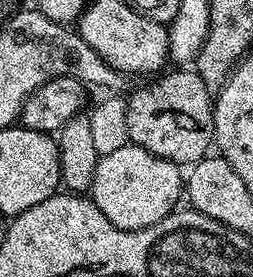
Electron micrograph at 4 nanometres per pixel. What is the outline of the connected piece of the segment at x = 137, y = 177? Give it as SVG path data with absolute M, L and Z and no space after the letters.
M132 143L118 144L97 158L91 200L115 227L135 231L159 223L183 201L183 169Z

